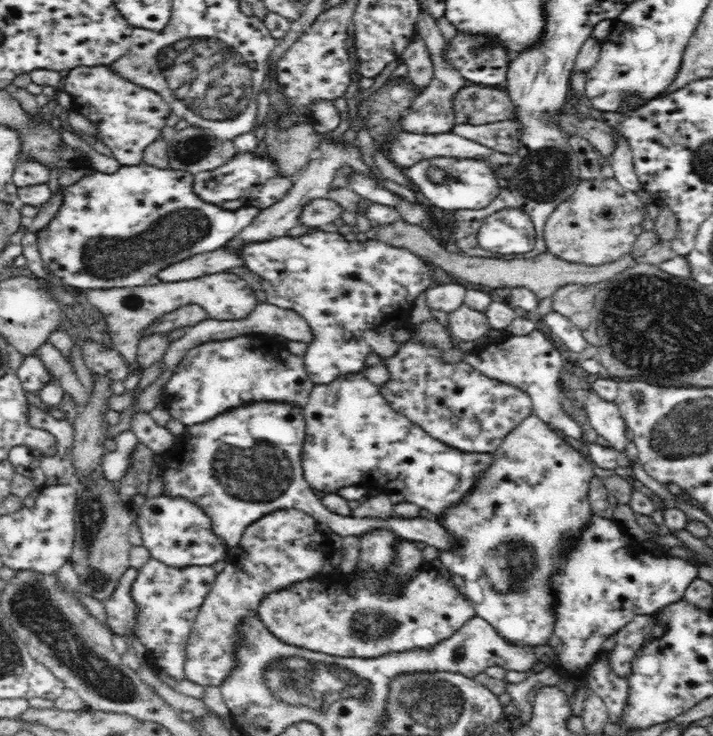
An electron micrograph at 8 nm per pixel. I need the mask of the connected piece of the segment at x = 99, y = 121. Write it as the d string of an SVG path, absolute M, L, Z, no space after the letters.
M108 65L76 67L69 70L66 82L64 82L64 90L71 95L74 110L94 125L98 131L98 140L110 148L113 158L124 168L143 163L146 148L160 138L160 133L171 114L171 107L156 92L121 78L118 73L108 68Z

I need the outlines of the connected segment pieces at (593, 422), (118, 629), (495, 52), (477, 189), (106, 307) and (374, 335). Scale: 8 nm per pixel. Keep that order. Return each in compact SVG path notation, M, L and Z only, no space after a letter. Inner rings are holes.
M590 390L583 405L587 425L594 428L602 438L608 440L608 446L617 452L624 452L629 442L626 438L627 426L621 417L617 403L602 400L594 391Z
M128 568L122 579L119 580L113 596L104 602L108 623L113 634L123 636L136 632L139 610L130 595L135 576L136 569Z
M460 31L447 42L445 58L455 68L464 81L469 84L482 85L485 87L501 88L507 84L507 68L512 56L508 55L506 47L502 47L498 41L485 38L485 36L474 36L466 31Z
M434 158L422 160L414 166L401 170L401 173L414 183L414 188L428 198L432 208L441 210L481 210L487 208L498 196L500 187L494 167L486 160L459 160L458 158ZM431 167L440 167L446 171L446 182L436 185L430 182L426 176L426 171Z
M226 271L180 282L162 281L155 285L92 289L86 292L85 300L103 314L111 346L122 354L126 364L134 367L137 364L137 348L142 338L141 332L160 316L177 308L196 304L208 313L210 319L240 320L246 318L258 306L259 301L254 292L246 280L236 273Z
M313 229L311 233L286 241L272 239L262 242L250 242L250 244L240 246L238 253L244 259L244 266L248 267L254 274L257 274L261 278L262 289L266 293L267 302L280 308L297 312L311 326L313 339L307 343L307 349L303 358L309 377L316 385L330 384L342 375L360 373L366 367L366 358L370 354L376 354L380 359L390 359L392 356L395 356L394 352L398 352L398 343L392 339L392 332L398 330L398 328L409 328L411 326L409 321L410 314L415 306L414 301L421 292L428 290L428 288L431 288L435 284L432 278L432 271L426 265L427 262L425 260L412 254L406 248L396 248L395 246L384 244L384 242L378 242L376 238L370 238L368 242L348 242L348 240L344 240L344 236L340 236L340 233L326 233Z

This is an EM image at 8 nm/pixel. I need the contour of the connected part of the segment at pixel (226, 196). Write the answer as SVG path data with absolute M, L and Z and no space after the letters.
M239 151L222 167L194 174L194 193L200 199L217 205L227 200L240 200L244 207L268 208L284 198L292 186L294 186L293 177L278 173L278 166L269 156L255 156Z

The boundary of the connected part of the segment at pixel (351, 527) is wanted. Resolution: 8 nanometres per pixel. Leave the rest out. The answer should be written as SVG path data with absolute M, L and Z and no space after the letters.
M256 402L252 404L246 404L246 406L238 406L238 408L232 408L228 412L222 412L221 415L214 416L212 420L206 420L206 422L202 422L200 424L194 424L194 426L189 426L184 428L184 432L179 436L174 438L173 446L171 449L163 452L163 463L161 465L161 478L164 482L164 490L163 494L171 497L182 497L186 498L197 505L200 505L206 515L210 517L210 521L212 521L212 529L214 529L214 534L218 535L218 537L222 537L224 539L224 543L229 548L235 550L238 542L240 542L241 536L243 532L248 528L253 522L261 519L262 516L266 516L268 513L287 509L294 508L313 516L314 519L317 520L318 523L327 524L331 530L335 534L339 534L340 536L361 536L362 534L366 534L366 532L372 532L372 530L389 530L393 532L396 536L400 538L415 542L426 542L426 544L430 546L434 546L438 551L448 550L450 548L455 548L455 541L447 532L446 529L435 519L429 520L423 517L416 517L411 519L405 519L400 517L389 516L388 518L358 518L358 520L354 520L352 517L340 516L330 512L320 499L320 494L317 493L304 478L303 475L303 466L301 465L301 454L303 449L303 442L305 441L305 418L303 418L303 408L297 408L297 406L293 406L293 404L288 404L287 402Z

